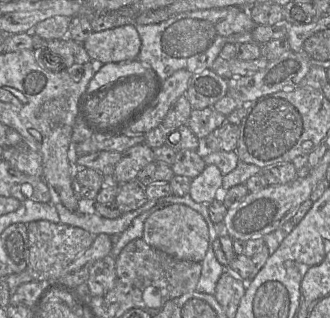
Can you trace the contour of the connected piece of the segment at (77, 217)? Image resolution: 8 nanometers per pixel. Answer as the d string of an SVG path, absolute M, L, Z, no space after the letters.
M55 201L55 207L62 224L82 228L93 236L107 234L118 237L136 217L145 212L144 204L133 211L121 214L116 219L108 219L91 210L90 205L86 210L70 211L63 204Z

